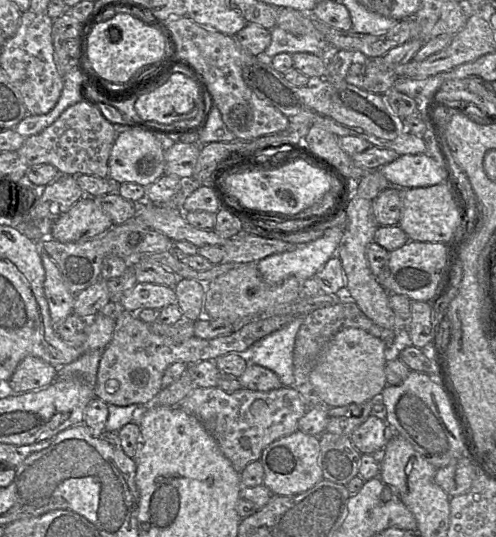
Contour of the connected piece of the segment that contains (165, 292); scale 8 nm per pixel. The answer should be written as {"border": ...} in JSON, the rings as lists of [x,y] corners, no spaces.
{"border":[[[137,283],[125,292],[120,302],[120,309],[137,313],[142,309],[164,307],[177,303],[174,287],[154,283]]]}

